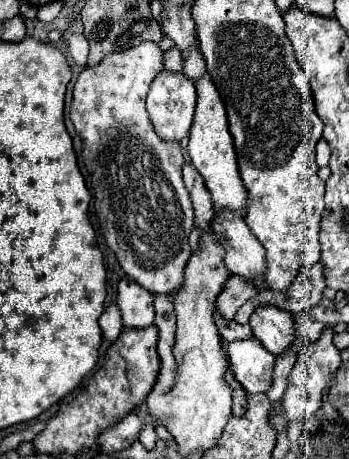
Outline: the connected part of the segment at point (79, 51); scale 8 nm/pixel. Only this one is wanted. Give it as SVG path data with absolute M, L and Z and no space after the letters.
M73 34L69 38L69 54L74 62L82 67L87 65L89 43L83 34Z

